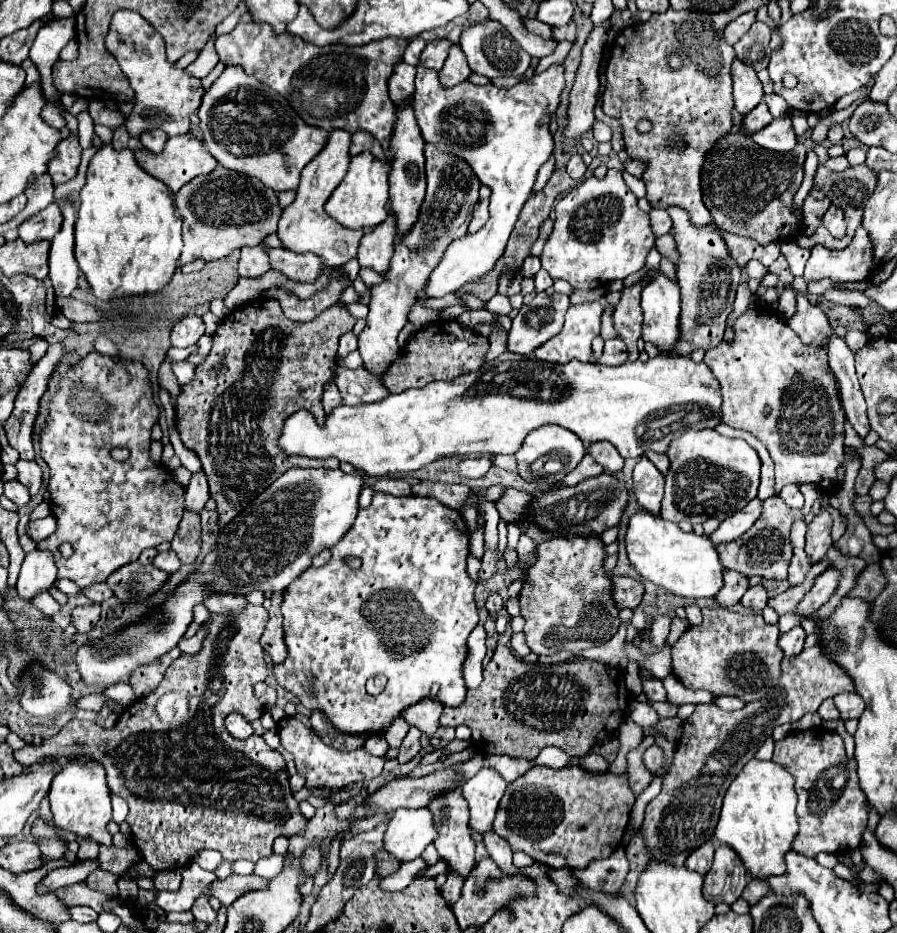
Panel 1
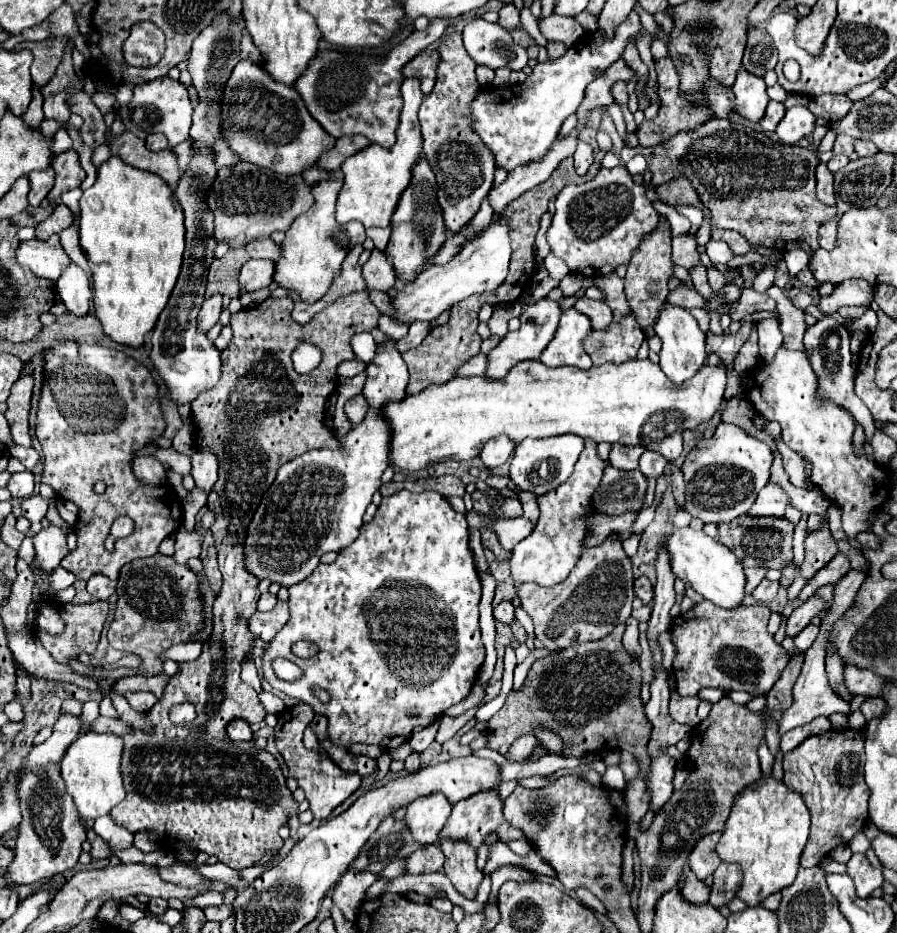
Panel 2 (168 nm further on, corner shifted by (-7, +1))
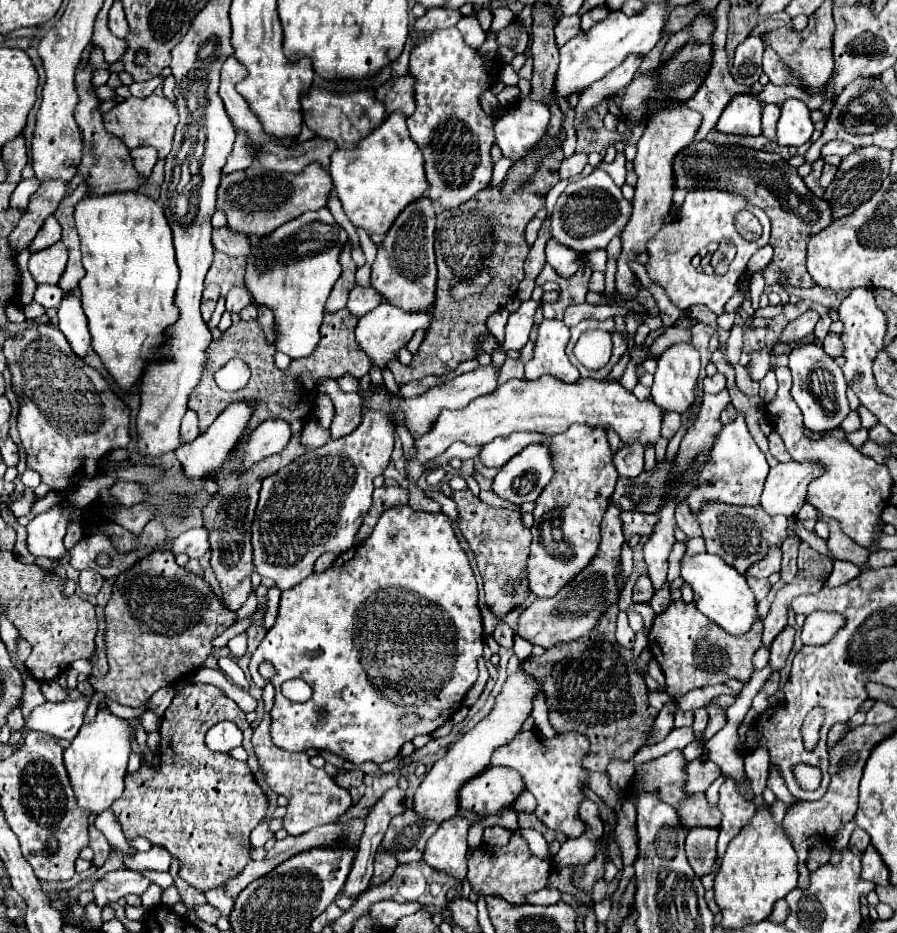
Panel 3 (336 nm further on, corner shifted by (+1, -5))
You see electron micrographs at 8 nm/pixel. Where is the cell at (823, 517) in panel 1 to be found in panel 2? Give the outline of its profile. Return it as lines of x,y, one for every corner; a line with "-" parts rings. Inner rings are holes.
827,526
819,532
811,532
805,538
805,560
801,564
801,576
811,580
821,568
825,568
825,564
829,564
829,560
833,560
837,552
837,542
831,538

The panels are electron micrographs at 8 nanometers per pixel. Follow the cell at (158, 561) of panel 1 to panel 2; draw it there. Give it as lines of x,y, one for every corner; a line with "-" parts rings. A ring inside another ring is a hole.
179,528
175,534
175,554
173,558
179,564
185,564
189,558
195,558
201,554
201,544
203,544
203,536
199,532
189,532
185,528

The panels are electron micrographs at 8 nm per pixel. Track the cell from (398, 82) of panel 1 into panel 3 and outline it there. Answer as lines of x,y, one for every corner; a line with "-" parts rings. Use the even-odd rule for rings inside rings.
395,110
373,134
369,134
369,138
361,140
357,150
333,152
329,174
337,196
347,218
357,228
367,230
367,234
385,234
409,202
427,194
423,154
409,136
405,120
405,114

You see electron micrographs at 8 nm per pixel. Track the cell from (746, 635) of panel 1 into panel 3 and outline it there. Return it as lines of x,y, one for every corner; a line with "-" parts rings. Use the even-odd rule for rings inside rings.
679,600
671,602
667,612
655,618
649,632
649,650
665,674
667,694
673,700
679,700
691,690
727,684
731,678
739,680
741,684
749,684
749,678
753,674
753,654
761,646
761,630
763,620
757,618
749,632
731,636
715,622
711,622
705,614
701,614
695,602
687,604

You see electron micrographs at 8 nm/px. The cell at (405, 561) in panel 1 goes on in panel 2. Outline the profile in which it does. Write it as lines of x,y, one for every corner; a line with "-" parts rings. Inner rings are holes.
401,490
401,492
393,494
393,496
383,498
381,506
377,508
375,518
369,524
363,524
361,526
359,538
351,546
347,546
345,550
341,550
339,556
337,556
337,560
333,564
319,564
313,570
311,576
307,576
303,582
299,582
299,584
295,584
295,586
289,588
289,610
291,610
291,618
279,630
279,634
269,642
269,646
265,650
265,656
263,656
263,676
267,678
267,682
275,690
281,690
283,694
287,694
291,698
297,698
297,700
309,704
315,714
327,716
327,734
329,734
329,740
331,742
335,742
339,746
377,744
377,746
381,746
385,750
399,748
401,744
405,744
411,738
411,732
413,732
413,728
417,724
423,724
423,726
433,724
449,706
465,700
467,694
471,692
471,688
473,688
473,684
475,684
475,680
479,676
479,668
481,668
481,664
485,660
485,646
481,642
481,630
479,630
479,602
481,602
481,580
479,580
479,574
477,574
477,568
475,568
475,562
473,562
473,554
469,550
469,524
467,524
465,514
455,512
449,506
449,502
439,492
421,492
421,494
415,494
415,492
409,492
409,490
-
297,640
315,642
319,646
319,654
315,658
309,658
309,660
297,658
291,652
291,646
-
277,656
295,662
303,670
301,678
295,680
295,682
285,682
285,680
277,678
275,672
271,670
271,662
-
315,686
329,692
331,700
327,704
321,704
317,700
317,696
313,694
313,688
-
411,706
415,706
415,708
421,710
421,716
419,718
409,718
407,716
407,710

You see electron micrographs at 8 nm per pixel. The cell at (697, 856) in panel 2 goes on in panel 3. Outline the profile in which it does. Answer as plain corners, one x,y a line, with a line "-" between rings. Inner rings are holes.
693,828
687,832
685,840
687,860
699,878
713,872
715,868
717,860
715,844
717,844
717,828

